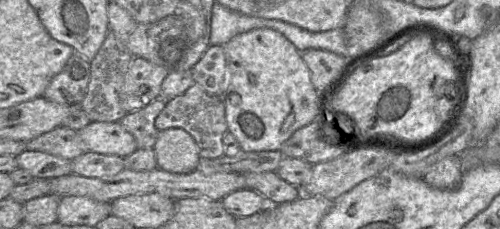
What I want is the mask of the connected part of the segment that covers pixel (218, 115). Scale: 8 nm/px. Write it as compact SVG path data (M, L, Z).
M194 84L184 93L166 100L164 109L155 120L158 131L182 128L188 132L198 146L201 158L215 159L224 156L223 136L228 131L223 97L210 95L200 85Z

